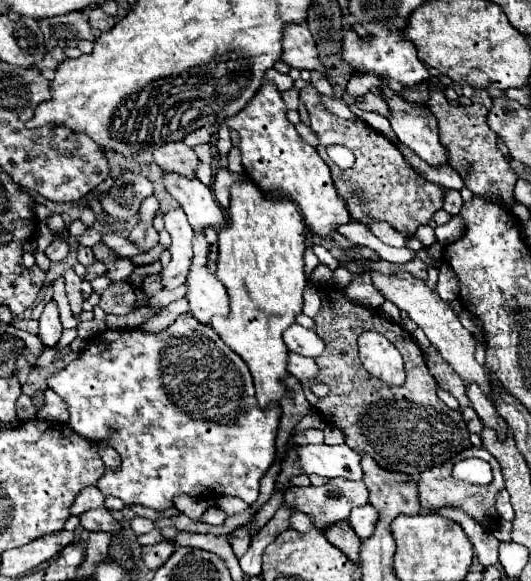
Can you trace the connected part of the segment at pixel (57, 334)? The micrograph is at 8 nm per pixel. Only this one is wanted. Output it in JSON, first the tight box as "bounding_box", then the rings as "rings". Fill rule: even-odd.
{"bounding_box":[39,300,63,346],"rings":[[[49,300],[41,318],[39,318],[39,336],[45,346],[55,346],[61,338],[63,326],[59,322],[59,308],[55,300]]]}

